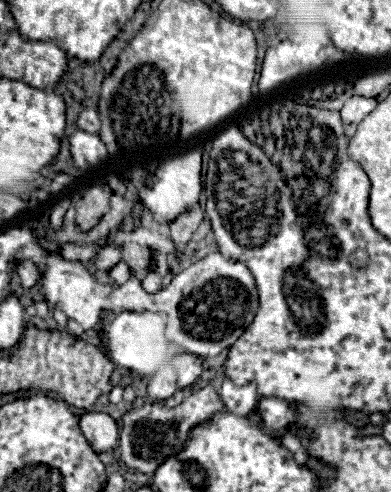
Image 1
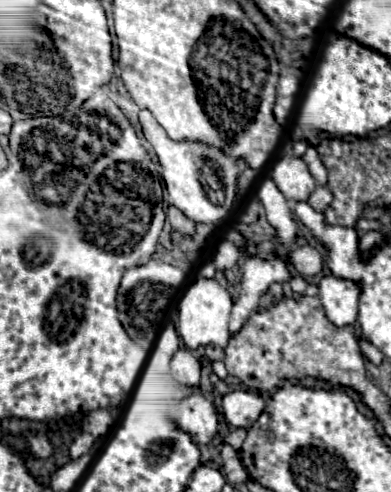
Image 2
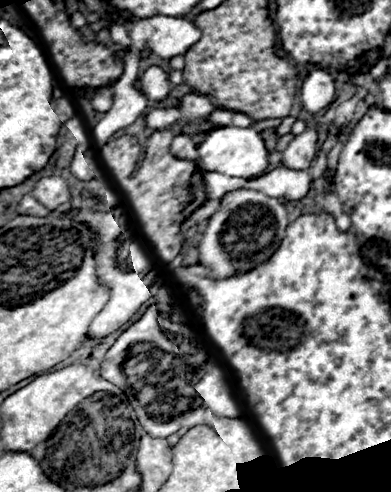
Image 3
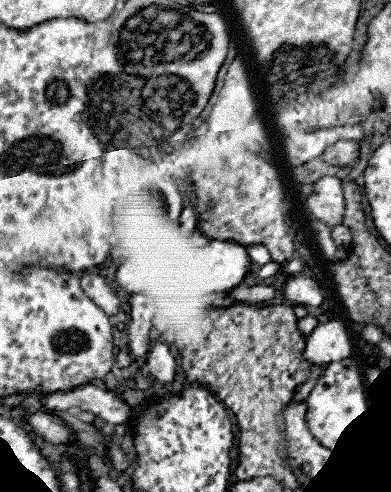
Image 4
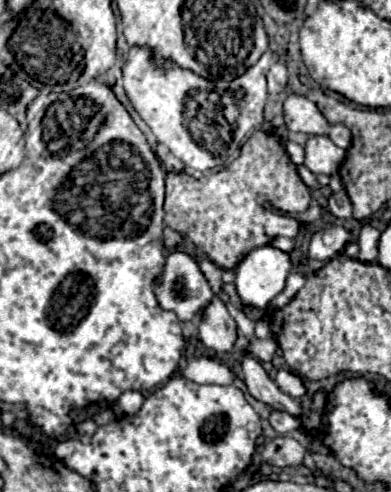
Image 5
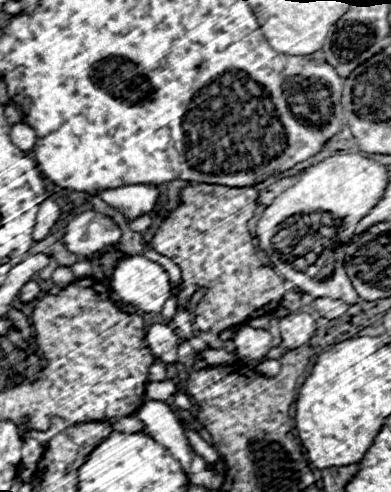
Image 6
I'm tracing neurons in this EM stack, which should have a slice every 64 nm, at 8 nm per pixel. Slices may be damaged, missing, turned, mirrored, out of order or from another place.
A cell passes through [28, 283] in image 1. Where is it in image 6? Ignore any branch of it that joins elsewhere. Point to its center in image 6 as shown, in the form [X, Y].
[164, 342]

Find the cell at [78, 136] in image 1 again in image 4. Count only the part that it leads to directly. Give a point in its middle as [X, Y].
[344, 153]

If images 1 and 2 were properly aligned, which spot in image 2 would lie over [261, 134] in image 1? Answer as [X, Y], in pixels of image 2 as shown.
[101, 142]

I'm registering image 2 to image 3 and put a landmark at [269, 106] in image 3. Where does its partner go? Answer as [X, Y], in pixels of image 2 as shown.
[239, 356]

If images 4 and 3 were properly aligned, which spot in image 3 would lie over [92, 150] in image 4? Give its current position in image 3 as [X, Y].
[220, 311]

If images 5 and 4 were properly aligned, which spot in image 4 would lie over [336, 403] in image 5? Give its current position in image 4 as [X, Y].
[181, 406]

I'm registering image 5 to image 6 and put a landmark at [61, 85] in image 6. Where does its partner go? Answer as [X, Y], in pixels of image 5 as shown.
[77, 370]

